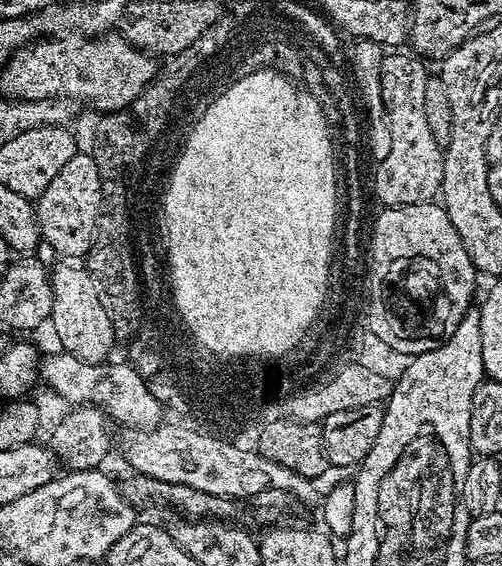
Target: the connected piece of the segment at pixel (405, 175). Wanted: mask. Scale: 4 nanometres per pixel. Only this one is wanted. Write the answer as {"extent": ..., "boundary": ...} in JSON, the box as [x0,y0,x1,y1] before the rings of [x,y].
{"extent":[373,53,445,207],"boundary":[[[401,53],[386,54],[381,74],[385,112],[391,125],[391,153],[387,153],[387,157],[376,164],[377,172],[373,175],[373,191],[377,194],[378,204],[386,207],[436,200],[443,181],[445,160],[442,144],[431,137],[427,112],[423,110],[423,97],[430,72],[425,71],[426,64],[416,54],[397,54]]]}

